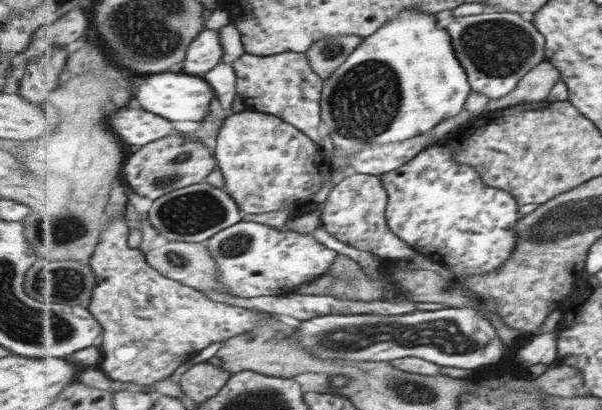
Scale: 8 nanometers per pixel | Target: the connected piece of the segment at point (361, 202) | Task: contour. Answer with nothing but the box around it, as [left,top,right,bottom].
[317,172,417,259]

